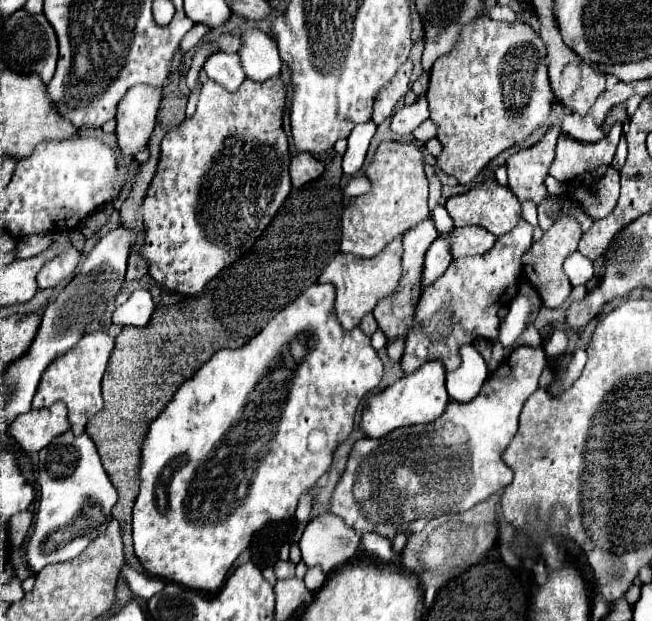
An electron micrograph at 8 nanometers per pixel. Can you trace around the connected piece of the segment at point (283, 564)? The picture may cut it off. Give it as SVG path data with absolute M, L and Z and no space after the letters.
M279 560L279 562L275 564L275 576L277 576L279 580L283 580L283 578L293 578L293 576L295 576L295 564L291 564L289 560Z

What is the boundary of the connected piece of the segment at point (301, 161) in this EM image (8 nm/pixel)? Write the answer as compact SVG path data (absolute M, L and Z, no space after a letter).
M297 154L297 156L293 156L291 158L291 168L289 168L293 188L301 188L307 182L319 178L323 174L323 170L325 170L323 162L319 162L317 158L313 158L309 154Z

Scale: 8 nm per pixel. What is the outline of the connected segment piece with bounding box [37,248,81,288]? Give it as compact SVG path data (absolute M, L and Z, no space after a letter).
M67 248L63 254L59 254L57 258L53 258L51 262L47 262L41 272L37 274L37 284L39 288L55 288L59 286L63 280L71 278L73 270L77 268L81 258L81 252L75 248Z

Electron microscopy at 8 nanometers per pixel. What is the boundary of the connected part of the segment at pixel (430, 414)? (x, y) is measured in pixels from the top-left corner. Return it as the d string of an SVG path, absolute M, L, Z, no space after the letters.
M431 360L411 376L403 376L383 392L371 396L363 410L361 430L369 438L381 438L401 426L427 424L431 420L437 420L445 412L447 404L449 404L449 394L445 388L445 366L439 360Z

